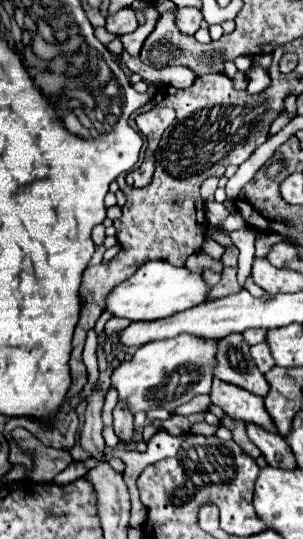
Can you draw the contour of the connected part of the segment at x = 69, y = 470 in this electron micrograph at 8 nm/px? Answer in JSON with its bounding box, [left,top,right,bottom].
[53,464,87,486]

